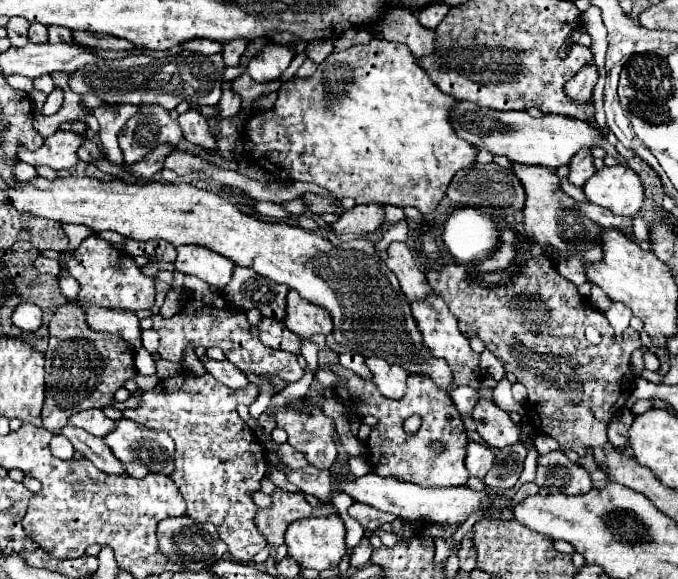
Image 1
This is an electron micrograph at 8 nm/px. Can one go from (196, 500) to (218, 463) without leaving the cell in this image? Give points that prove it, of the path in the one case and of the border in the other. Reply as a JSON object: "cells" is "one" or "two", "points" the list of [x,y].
{"cells":"one","points":[[199,477]]}

